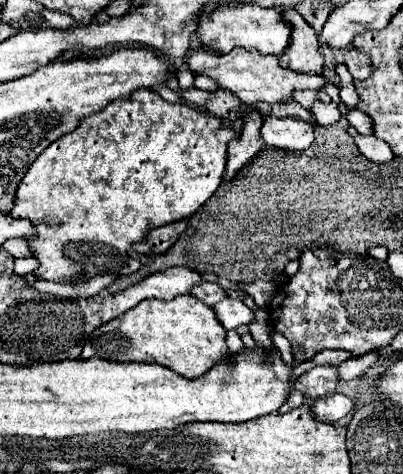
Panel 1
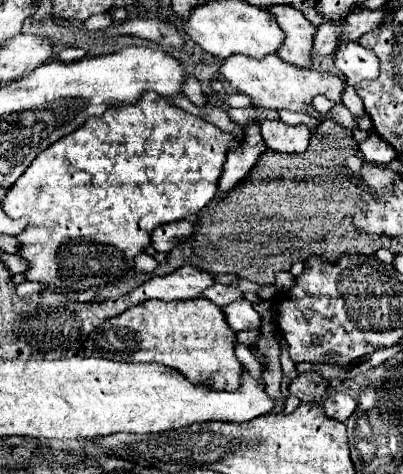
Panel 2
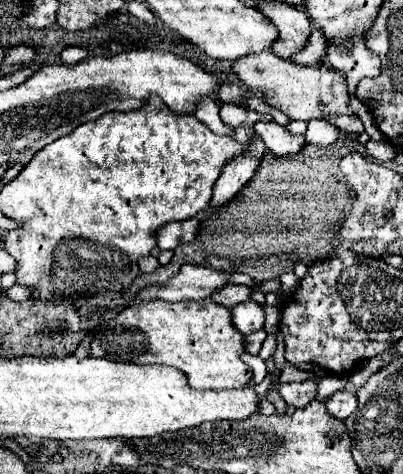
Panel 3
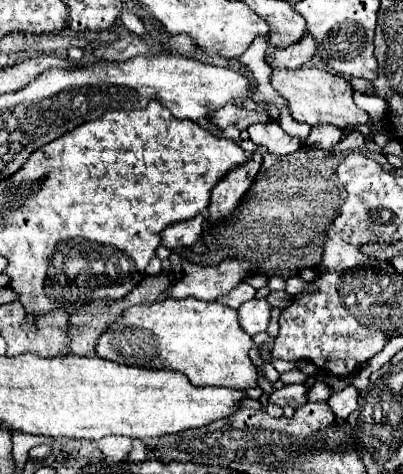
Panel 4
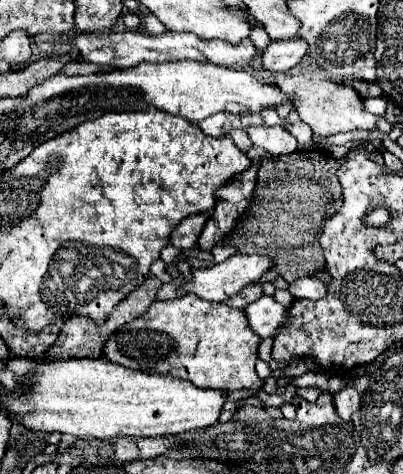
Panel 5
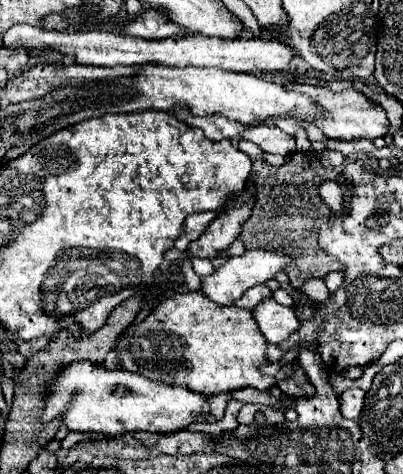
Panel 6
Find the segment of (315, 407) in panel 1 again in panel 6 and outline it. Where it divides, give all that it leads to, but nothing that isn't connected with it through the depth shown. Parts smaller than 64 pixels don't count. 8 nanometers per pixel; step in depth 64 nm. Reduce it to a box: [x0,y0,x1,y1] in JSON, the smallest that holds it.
[338,388,364,420]

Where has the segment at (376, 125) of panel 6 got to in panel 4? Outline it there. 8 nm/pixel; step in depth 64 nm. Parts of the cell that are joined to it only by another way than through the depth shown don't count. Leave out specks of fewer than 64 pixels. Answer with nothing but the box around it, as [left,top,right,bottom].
[270,68,368,128]

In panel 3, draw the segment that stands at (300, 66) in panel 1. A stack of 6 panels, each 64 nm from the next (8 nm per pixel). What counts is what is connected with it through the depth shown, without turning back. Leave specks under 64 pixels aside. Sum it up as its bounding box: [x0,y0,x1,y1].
[258,2,312,60]

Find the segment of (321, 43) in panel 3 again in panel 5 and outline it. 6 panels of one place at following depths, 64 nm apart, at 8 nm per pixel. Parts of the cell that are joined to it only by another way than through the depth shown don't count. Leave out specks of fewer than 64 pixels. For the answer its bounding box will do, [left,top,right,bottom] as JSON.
[262,38,308,74]

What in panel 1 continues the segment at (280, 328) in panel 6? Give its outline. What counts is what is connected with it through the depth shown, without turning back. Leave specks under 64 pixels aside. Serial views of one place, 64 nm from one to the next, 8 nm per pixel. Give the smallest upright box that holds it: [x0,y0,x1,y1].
[210,298,254,330]

